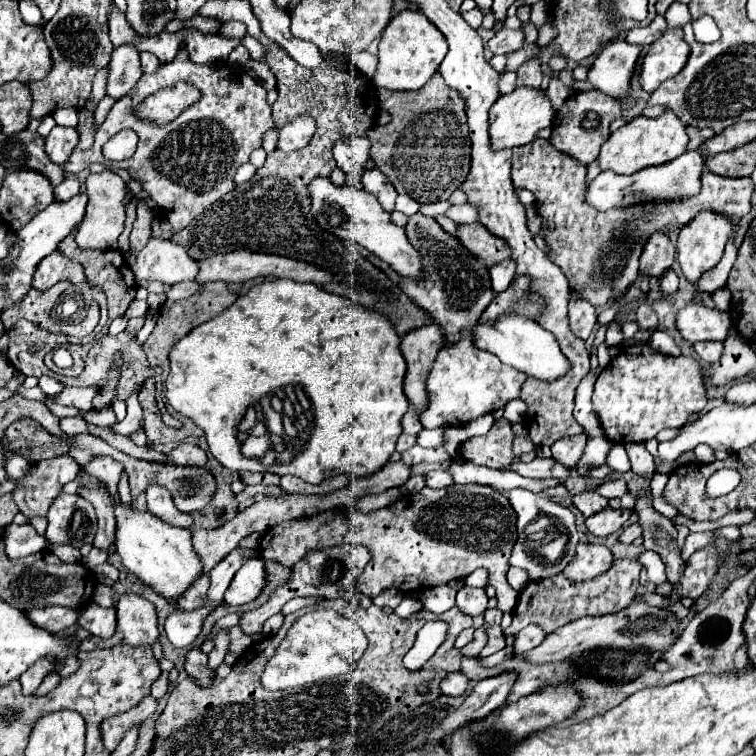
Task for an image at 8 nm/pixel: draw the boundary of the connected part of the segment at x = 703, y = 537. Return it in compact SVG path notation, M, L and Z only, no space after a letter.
M690 532L686 542L684 542L684 548L682 548L682 560L688 560L692 552L696 552L702 546L706 546L710 540L712 540L712 532L702 532L702 534Z

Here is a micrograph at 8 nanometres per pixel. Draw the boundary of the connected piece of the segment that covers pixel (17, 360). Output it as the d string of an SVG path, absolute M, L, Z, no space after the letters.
M20 319L8 330L10 346L6 356L24 376L54 376L54 372L44 364L44 354L48 354L48 350L52 350L56 344L78 344L71 342L72 336L58 335L42 330L26 319Z

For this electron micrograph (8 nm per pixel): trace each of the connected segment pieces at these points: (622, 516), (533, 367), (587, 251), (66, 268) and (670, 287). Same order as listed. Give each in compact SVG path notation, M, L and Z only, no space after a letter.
M604 508L596 514L592 514L590 518L586 518L586 528L594 534L594 536L608 536L616 530L620 530L624 526L624 522L630 518L632 510L626 508Z
M502 314L496 324L482 324L474 330L474 344L482 350L488 350L496 354L504 364L532 376L544 382L554 382L568 374L570 360L562 354L558 340L554 340L554 334L544 330L538 322L520 316L520 314Z
M544 138L516 146L512 152L514 186L526 188L536 196L544 238L552 246L550 260L562 268L570 288L574 288L592 306L604 306L610 298L624 294L630 288L638 274L638 258L650 232L670 232L672 228L680 228L702 208L710 208L726 216L746 216L752 208L754 182L750 178L724 178L706 170L702 174L702 192L690 200L678 200L678 204L638 204L634 208L598 212L586 202L588 182L586 166L582 162L574 160L566 152L558 152Z
M60 250L48 254L34 272L32 278L32 286L36 290L48 290L52 288L56 282L60 280L72 280L74 286L80 286L80 291L84 294L84 316L90 306L92 300L96 300L96 287L90 288L87 283L84 268L78 266L76 262L70 262Z
M668 270L660 282L660 292L662 292L662 296L666 296L666 294L672 294L676 290L678 290L678 276L672 270Z

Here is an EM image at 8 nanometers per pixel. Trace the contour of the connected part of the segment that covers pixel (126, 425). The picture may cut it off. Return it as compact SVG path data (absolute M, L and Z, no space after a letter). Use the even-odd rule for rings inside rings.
M134 392L126 401L127 411L125 419L112 426L114 432L124 436L130 436L133 432L141 428L143 421L143 411L138 401L139 392Z

